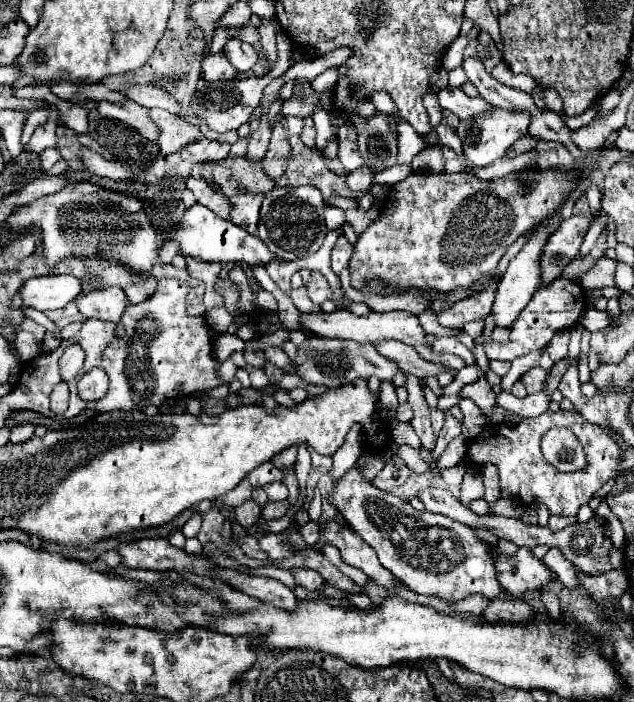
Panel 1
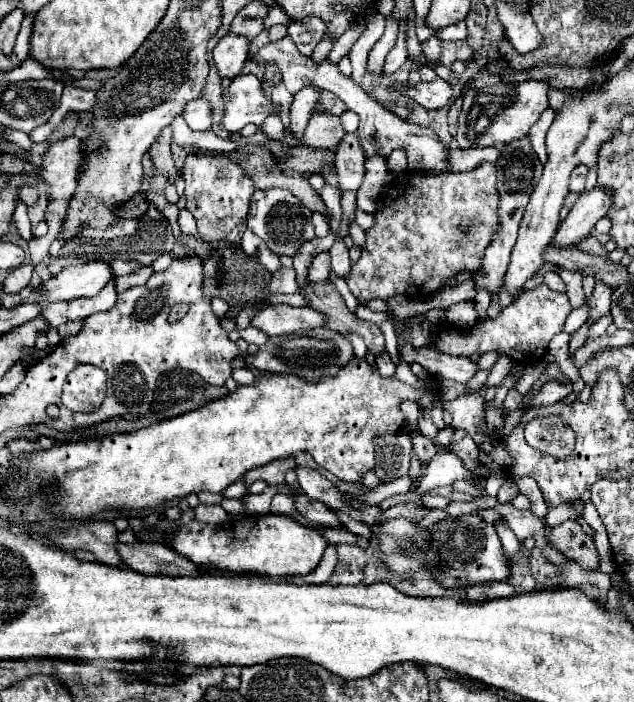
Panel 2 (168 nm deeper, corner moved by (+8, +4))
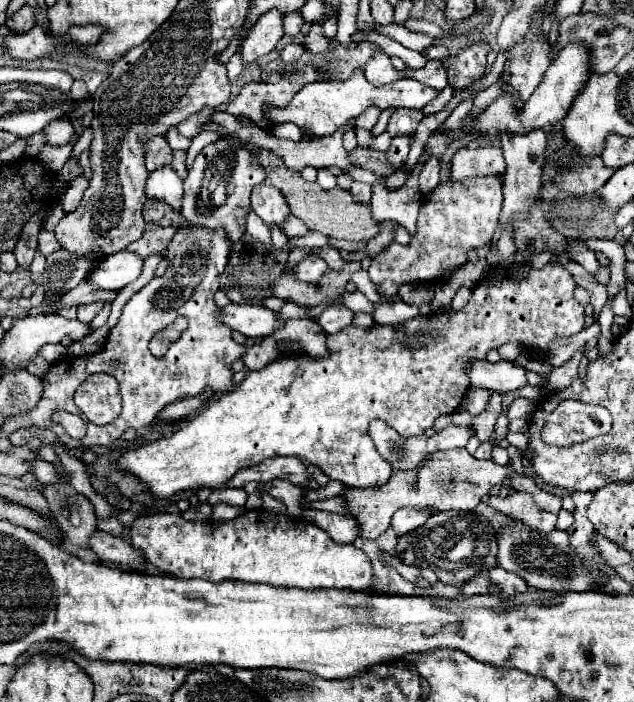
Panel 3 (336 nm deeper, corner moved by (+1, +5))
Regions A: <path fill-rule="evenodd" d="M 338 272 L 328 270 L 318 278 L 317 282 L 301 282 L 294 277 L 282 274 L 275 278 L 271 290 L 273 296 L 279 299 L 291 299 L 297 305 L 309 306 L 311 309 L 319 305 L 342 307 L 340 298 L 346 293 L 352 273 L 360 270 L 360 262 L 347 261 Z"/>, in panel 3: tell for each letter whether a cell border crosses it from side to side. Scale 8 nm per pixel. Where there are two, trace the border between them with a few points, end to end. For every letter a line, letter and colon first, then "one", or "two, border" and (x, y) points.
A: one

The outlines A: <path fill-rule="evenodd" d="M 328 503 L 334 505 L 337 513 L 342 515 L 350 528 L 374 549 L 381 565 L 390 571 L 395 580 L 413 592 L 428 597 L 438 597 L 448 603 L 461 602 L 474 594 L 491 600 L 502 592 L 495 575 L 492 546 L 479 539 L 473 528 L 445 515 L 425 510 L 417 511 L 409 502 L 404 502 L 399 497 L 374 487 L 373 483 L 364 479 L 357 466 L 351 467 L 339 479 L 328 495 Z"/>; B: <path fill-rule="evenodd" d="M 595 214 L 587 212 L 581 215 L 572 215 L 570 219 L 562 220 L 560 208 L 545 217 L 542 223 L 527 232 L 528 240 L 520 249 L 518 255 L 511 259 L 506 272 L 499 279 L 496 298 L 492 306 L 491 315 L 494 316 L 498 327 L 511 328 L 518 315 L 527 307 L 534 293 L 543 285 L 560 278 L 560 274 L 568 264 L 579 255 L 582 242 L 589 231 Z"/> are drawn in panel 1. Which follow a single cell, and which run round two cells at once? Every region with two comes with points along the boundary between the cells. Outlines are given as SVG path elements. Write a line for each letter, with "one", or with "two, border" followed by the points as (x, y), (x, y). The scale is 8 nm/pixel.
A: one
B: two, border (563, 220), (545, 242), (539, 259), (540, 277), (543, 284)

